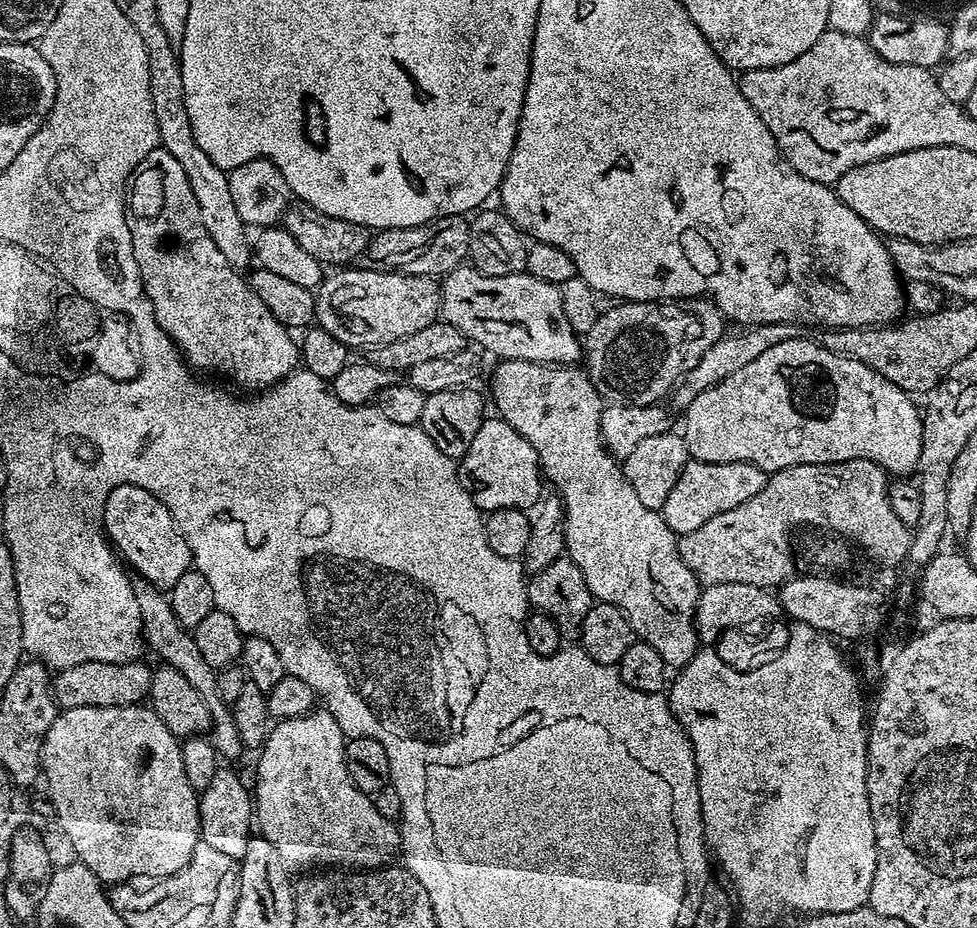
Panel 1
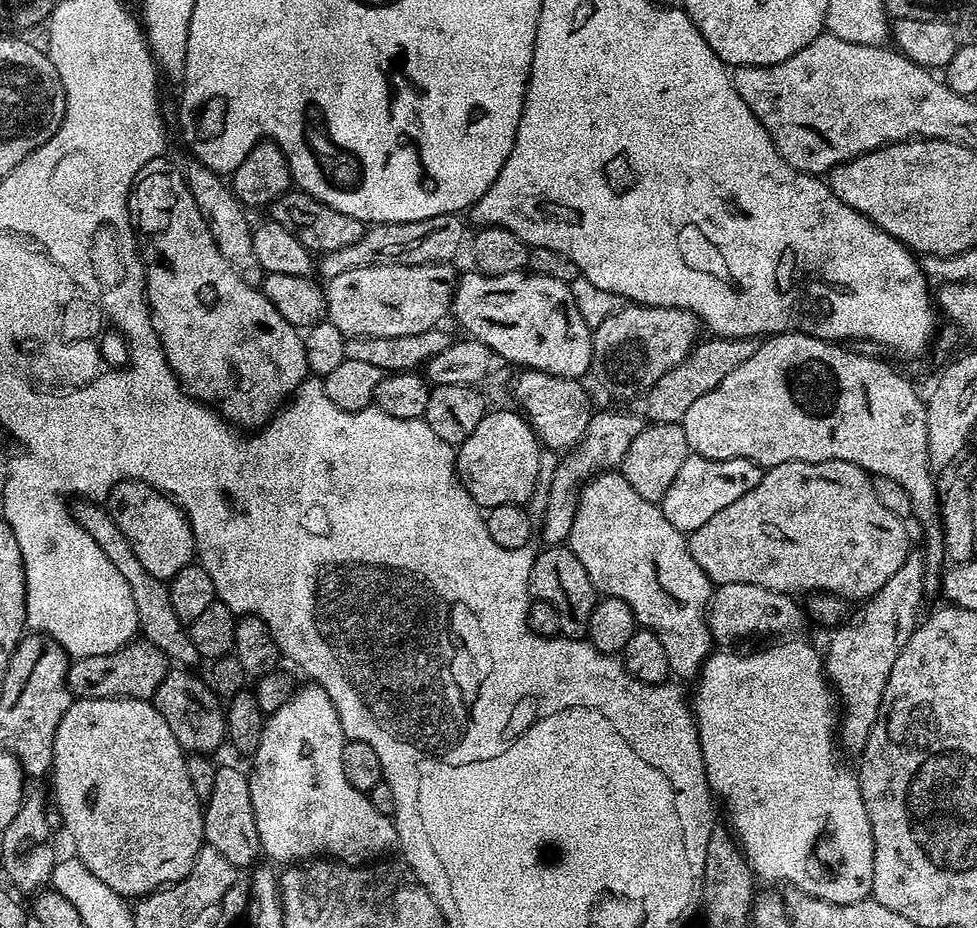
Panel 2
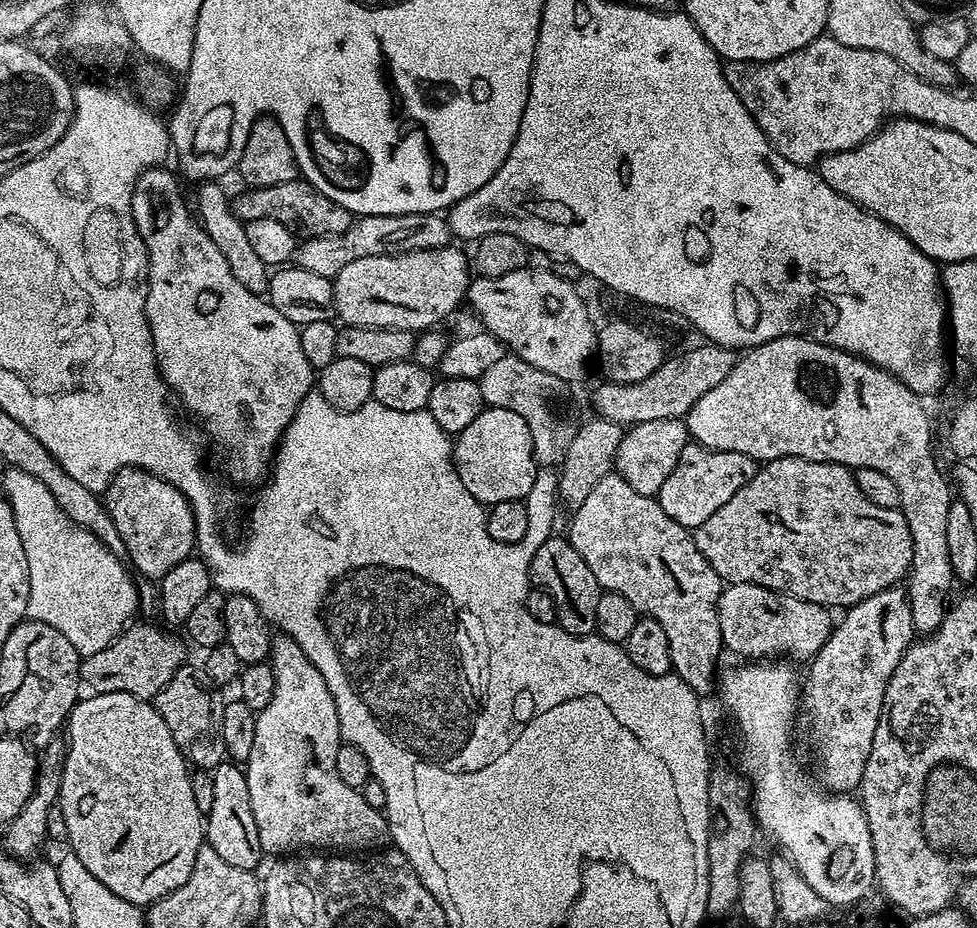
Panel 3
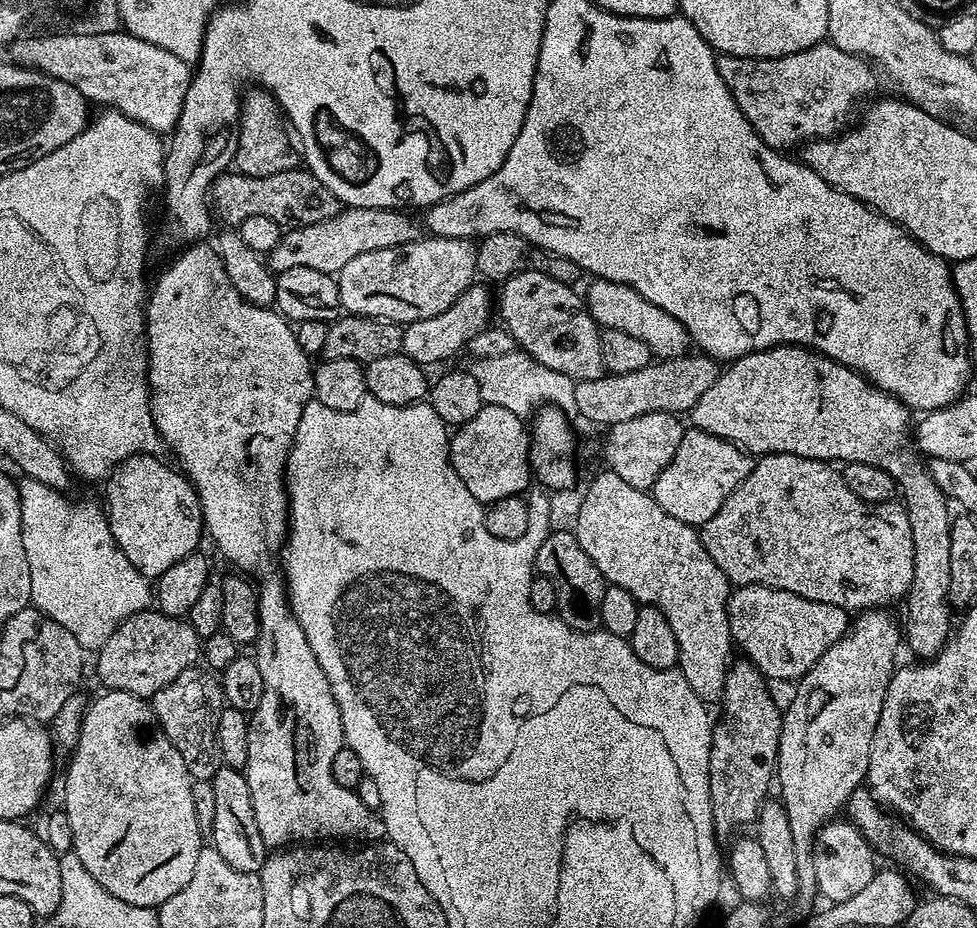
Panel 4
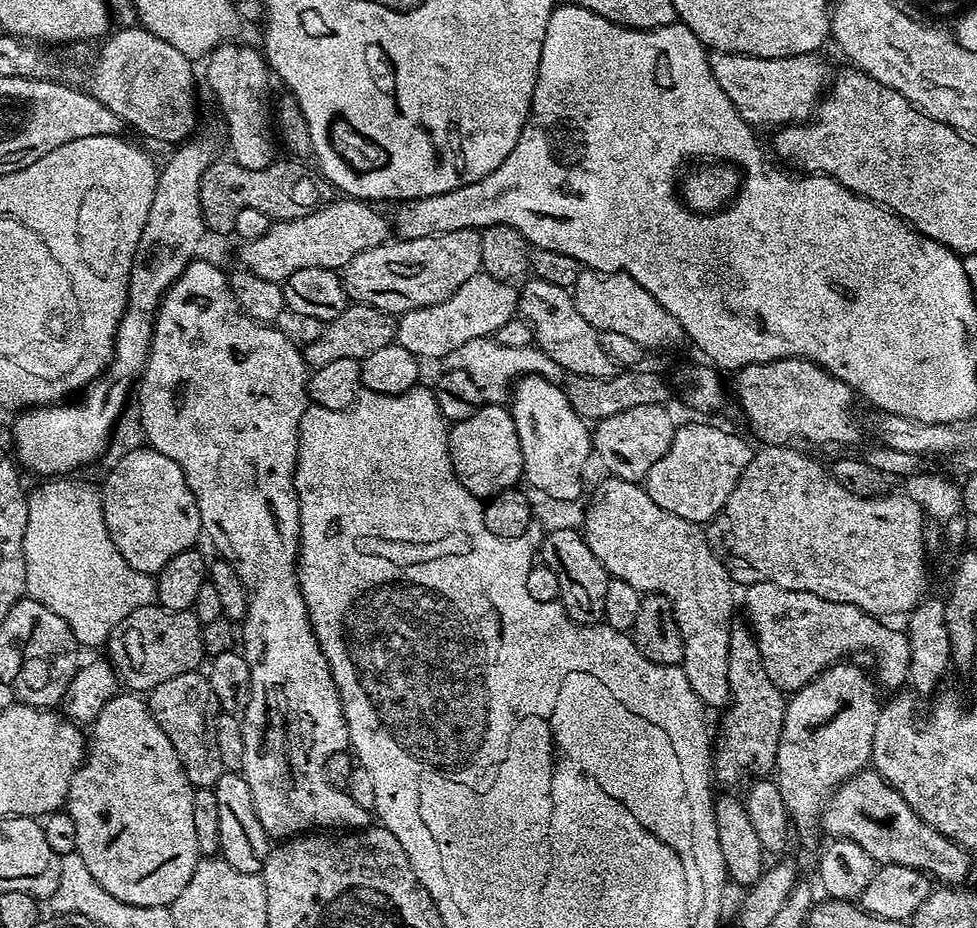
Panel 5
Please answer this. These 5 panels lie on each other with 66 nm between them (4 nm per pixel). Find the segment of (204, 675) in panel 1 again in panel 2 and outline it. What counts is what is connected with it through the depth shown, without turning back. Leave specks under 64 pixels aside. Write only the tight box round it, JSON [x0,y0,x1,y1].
[70,503,201,666]

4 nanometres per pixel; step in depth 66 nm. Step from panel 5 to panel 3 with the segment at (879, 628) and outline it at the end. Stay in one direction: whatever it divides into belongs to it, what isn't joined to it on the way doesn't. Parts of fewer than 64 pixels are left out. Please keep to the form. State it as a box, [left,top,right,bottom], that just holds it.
[716,584,834,662]

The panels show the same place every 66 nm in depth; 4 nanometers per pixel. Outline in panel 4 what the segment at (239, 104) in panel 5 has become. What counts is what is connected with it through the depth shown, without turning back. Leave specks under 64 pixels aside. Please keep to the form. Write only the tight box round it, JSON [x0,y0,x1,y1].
[233,89,300,177]

